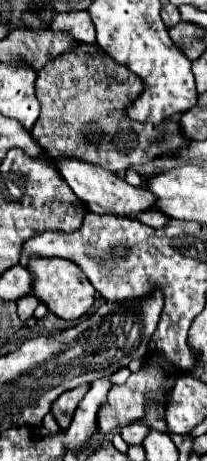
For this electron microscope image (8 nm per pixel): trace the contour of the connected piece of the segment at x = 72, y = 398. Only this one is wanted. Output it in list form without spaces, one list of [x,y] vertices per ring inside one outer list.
[[[81,384],[79,388],[73,388],[71,392],[63,392],[63,396],[59,396],[53,406],[51,406],[51,414],[55,418],[55,422],[61,428],[67,428],[67,424],[71,422],[71,412],[77,408],[79,400],[83,400],[85,392],[89,390],[89,384]]]

